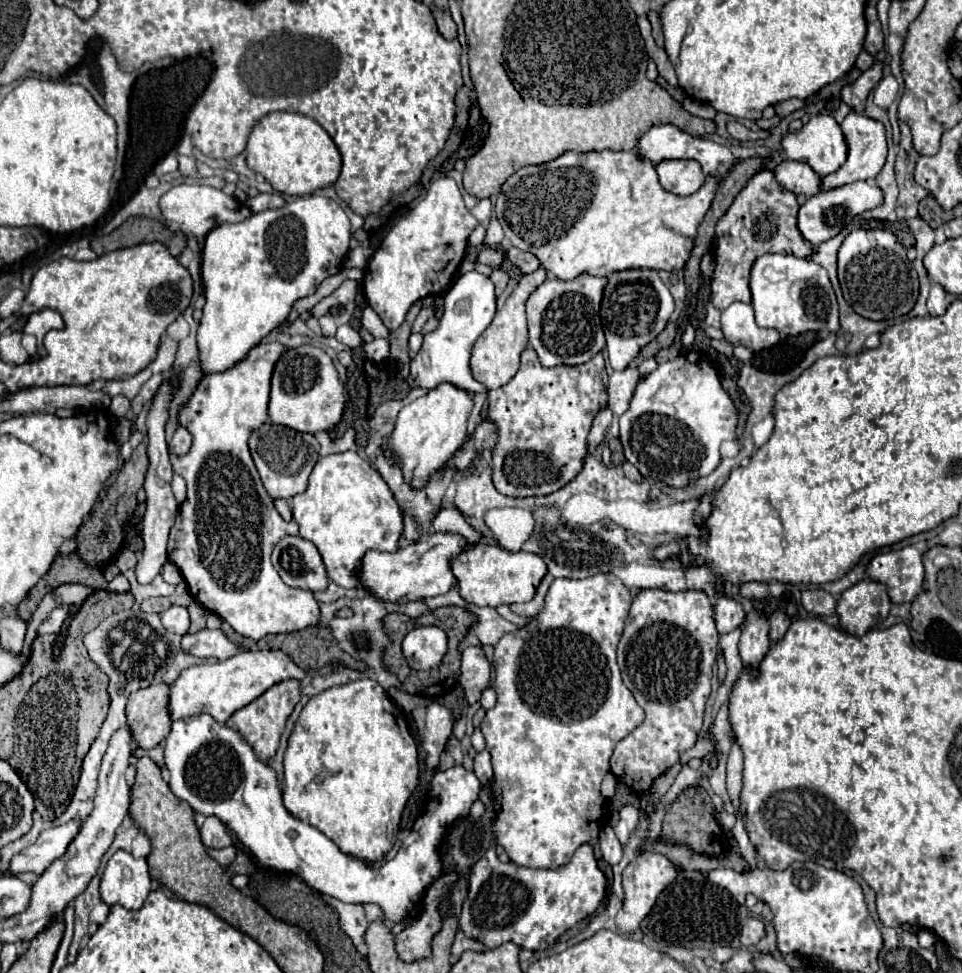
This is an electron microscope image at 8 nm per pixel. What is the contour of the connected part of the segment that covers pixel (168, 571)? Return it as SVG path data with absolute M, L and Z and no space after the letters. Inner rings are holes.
M167 560L165 566L163 566L163 578L165 578L165 582L169 582L169 584L179 584L179 582L183 580L179 568L177 568L175 564L169 564L169 560Z

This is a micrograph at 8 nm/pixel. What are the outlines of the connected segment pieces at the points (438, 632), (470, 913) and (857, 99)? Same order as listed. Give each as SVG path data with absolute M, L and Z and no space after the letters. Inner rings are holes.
M419 626L405 634L401 648L411 670L437 668L447 652L447 634L439 626Z
M589 844L579 846L569 864L557 870L499 862L495 846L491 846L471 870L469 896L463 904L459 928L467 936L481 940L487 948L515 942L517 946L533 952L551 950L565 930L573 928L579 920L597 910L605 896L605 888L607 878L599 870Z
M875 62L869 70L865 70L851 86L845 86L841 90L843 94L843 102L849 104L851 110L855 110L857 114L865 112L865 104L867 104L867 96L869 92L875 88L875 84L883 78L883 66L879 62Z

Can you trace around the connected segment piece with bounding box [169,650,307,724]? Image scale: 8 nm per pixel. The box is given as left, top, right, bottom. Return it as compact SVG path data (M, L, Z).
M241 650L223 662L197 664L183 670L177 682L171 684L169 712L173 720L205 712L211 714L219 724L225 724L233 712L259 698L273 684L287 678L303 680L305 674L307 672L299 668L283 650Z

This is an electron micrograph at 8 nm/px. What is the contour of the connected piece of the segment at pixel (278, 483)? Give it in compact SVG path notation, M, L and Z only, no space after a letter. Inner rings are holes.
M267 422L251 434L249 448L251 448L251 456L255 460L255 466L261 474L265 490L273 498L285 498L287 500L295 494L305 492L307 478L319 460L319 448L321 446L313 434L303 434L303 432Z

